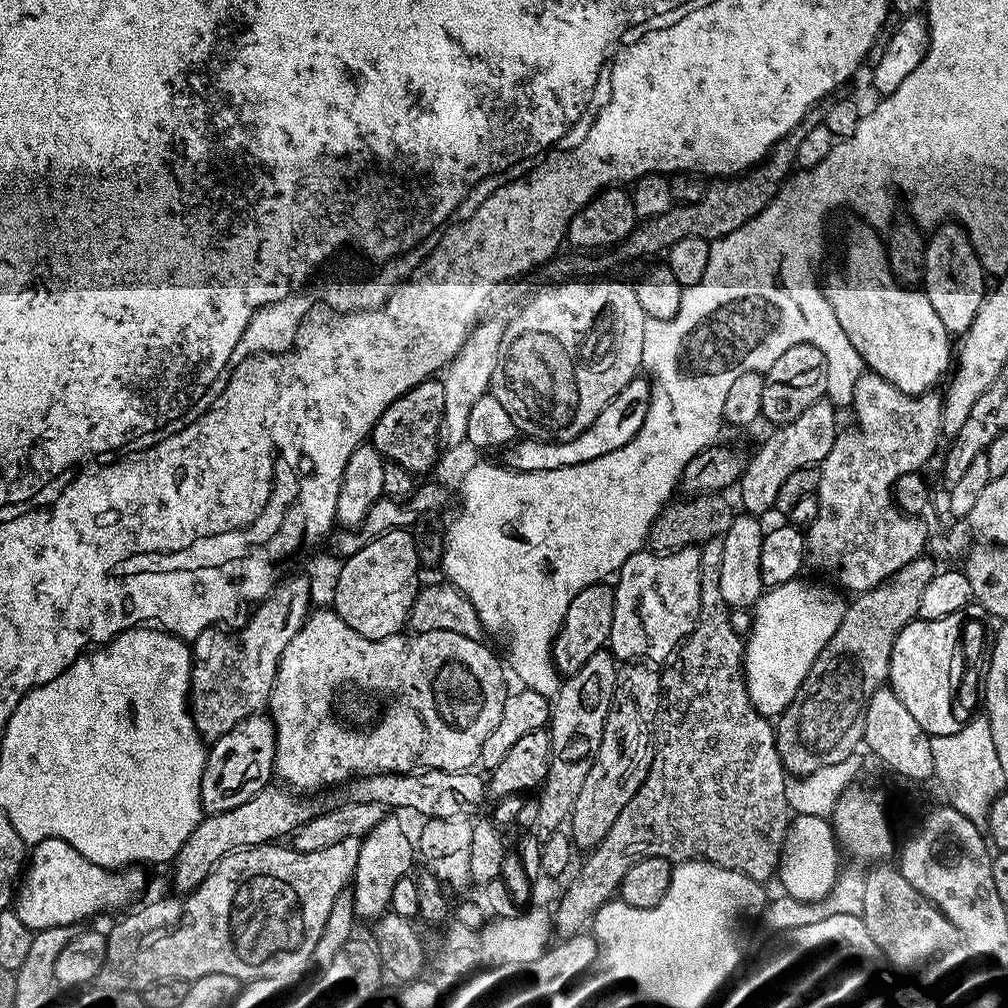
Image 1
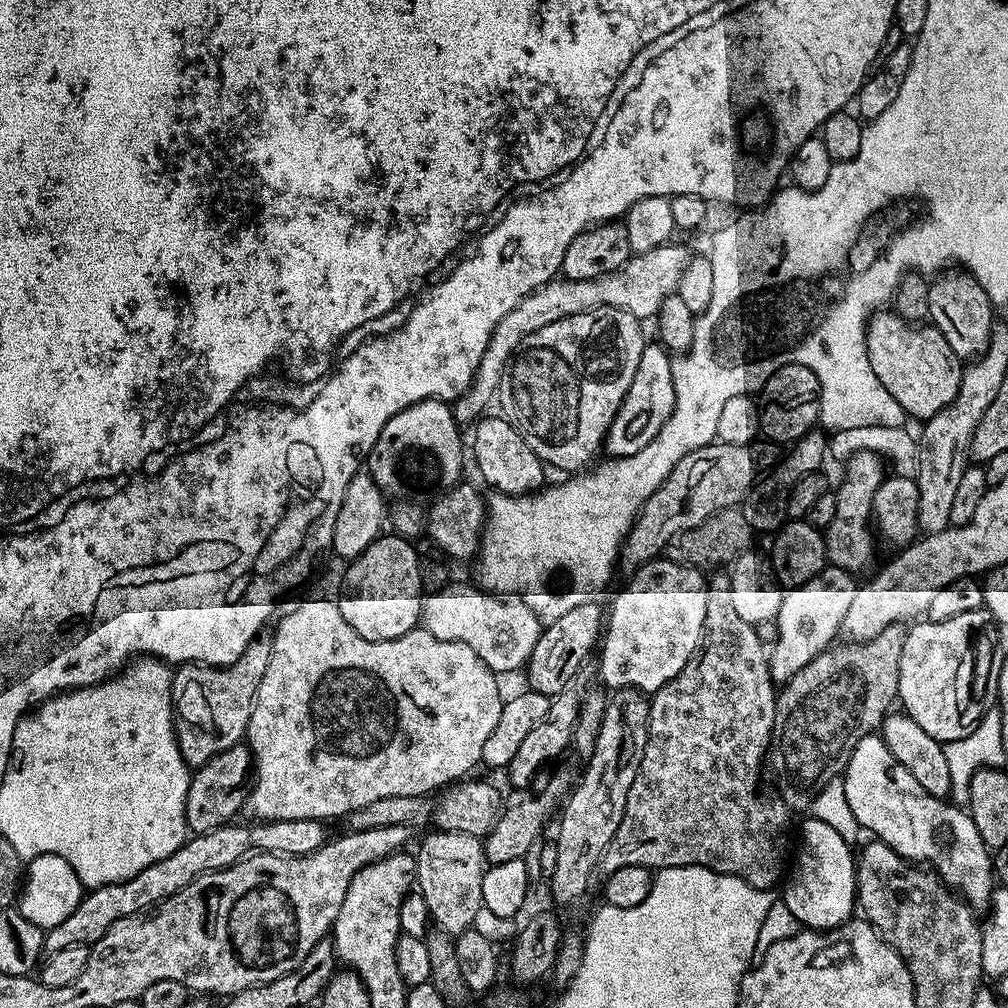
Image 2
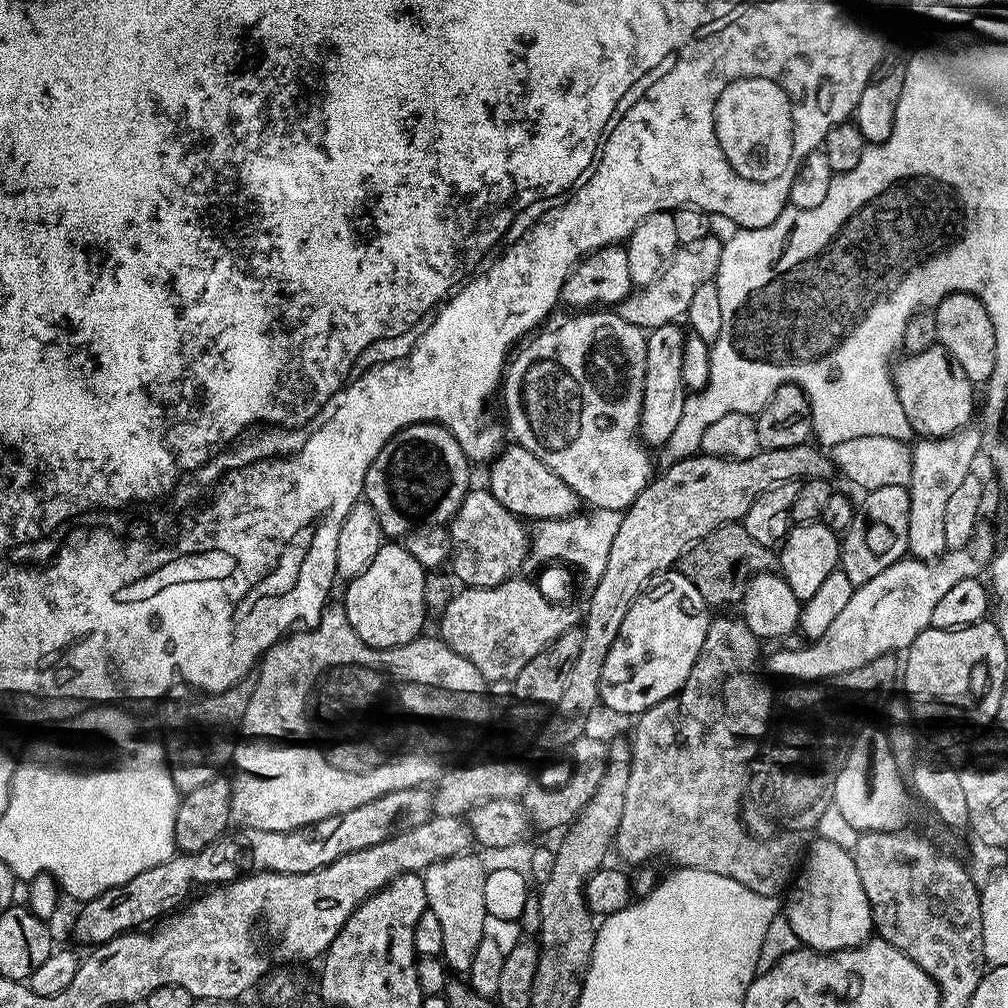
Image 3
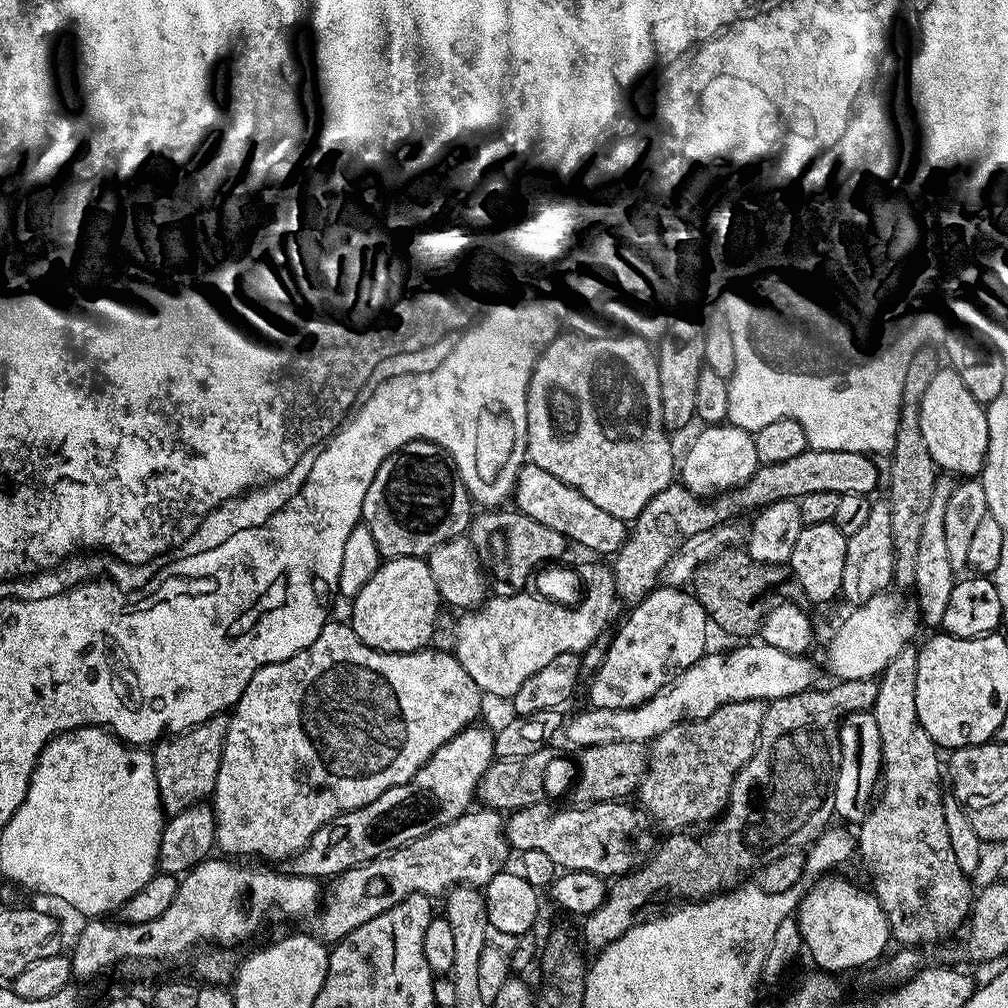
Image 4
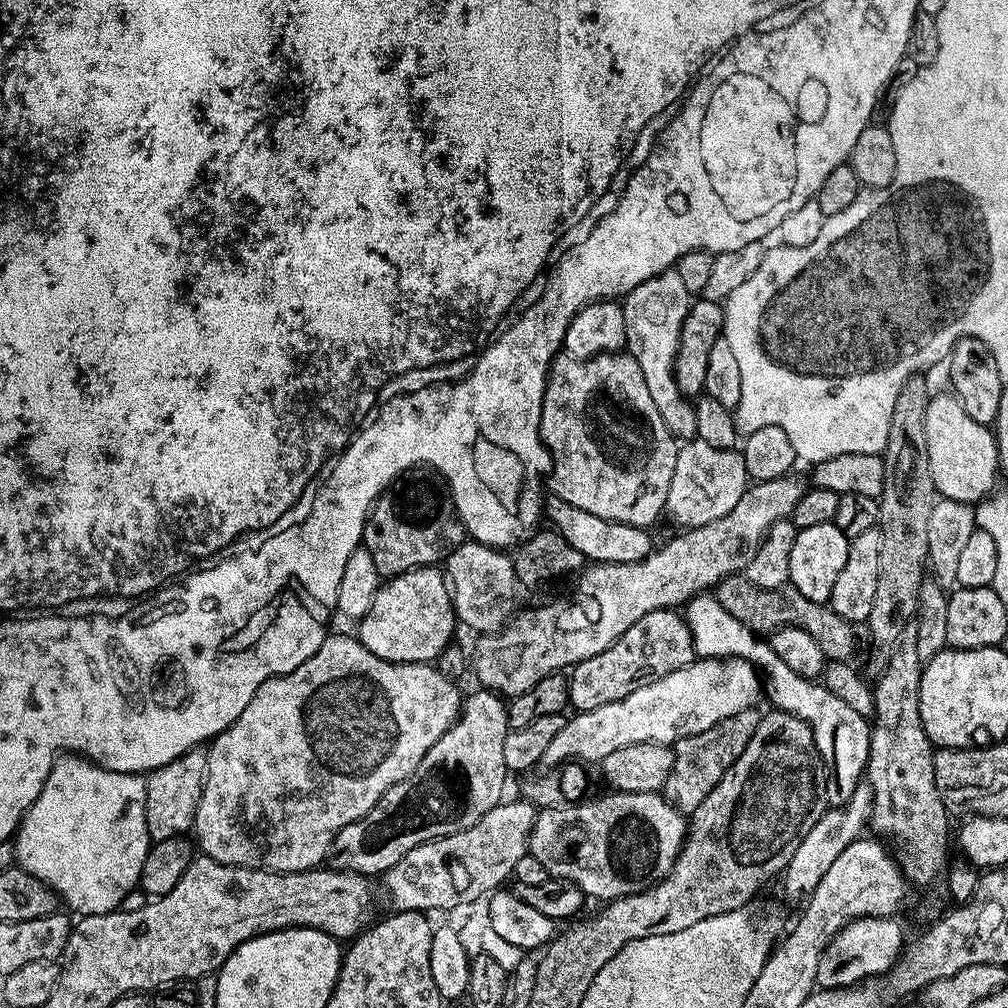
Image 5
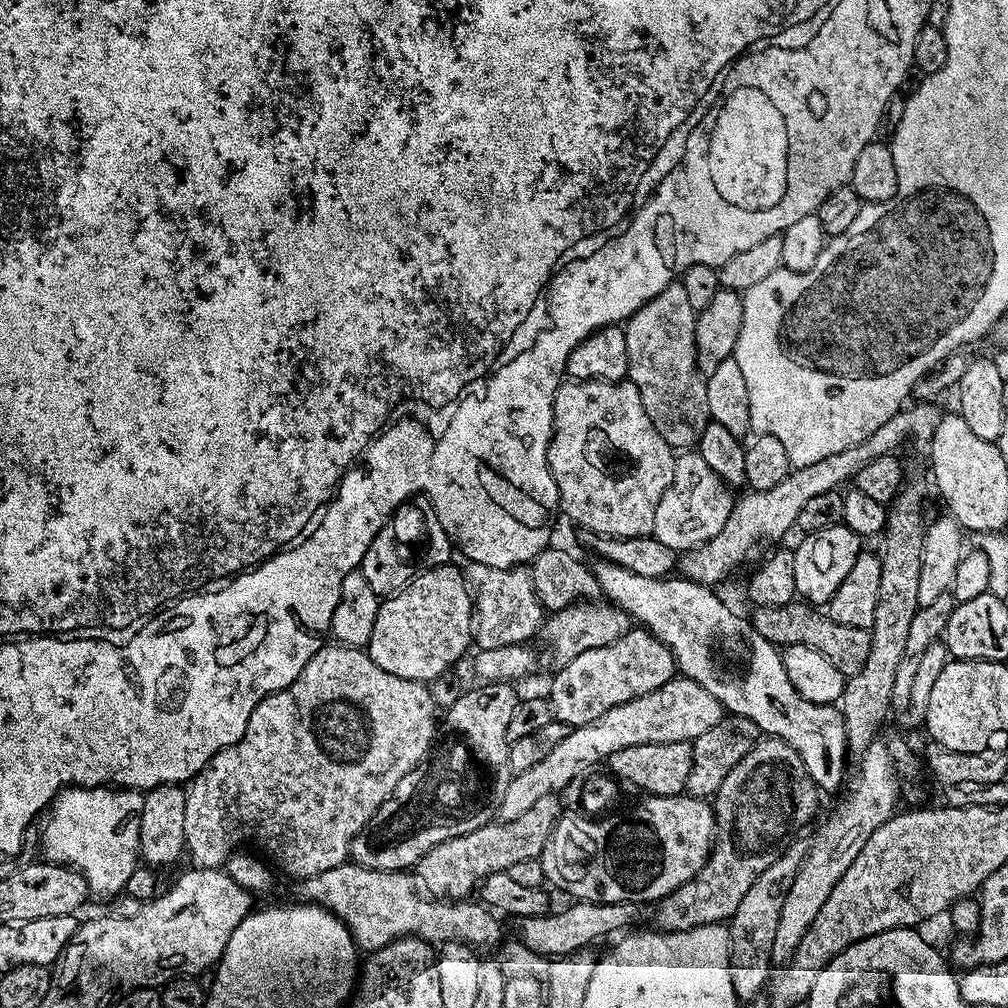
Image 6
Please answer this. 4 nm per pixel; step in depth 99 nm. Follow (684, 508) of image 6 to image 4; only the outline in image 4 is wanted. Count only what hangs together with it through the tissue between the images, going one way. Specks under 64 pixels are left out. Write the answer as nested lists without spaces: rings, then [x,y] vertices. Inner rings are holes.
[[[710,424],[699,429],[701,432],[692,440],[684,452],[684,461],[678,464],[678,480],[685,488],[697,494],[716,494],[721,490],[734,488],[745,483],[760,467],[758,452],[754,450],[753,433],[742,430],[736,424]]]

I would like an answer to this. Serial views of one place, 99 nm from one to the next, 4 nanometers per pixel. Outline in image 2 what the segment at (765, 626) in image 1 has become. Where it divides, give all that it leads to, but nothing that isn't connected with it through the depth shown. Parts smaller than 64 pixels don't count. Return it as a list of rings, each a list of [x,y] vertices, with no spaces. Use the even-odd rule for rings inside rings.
[[[828,566],[810,582],[785,591],[784,601],[774,621],[776,645],[770,648],[773,681],[787,682],[791,676],[798,674],[798,670],[802,670],[802,666],[828,651],[835,641],[832,639],[841,635],[846,610],[850,610],[850,602],[854,602],[858,587],[857,581],[852,580],[855,580],[853,573]]]

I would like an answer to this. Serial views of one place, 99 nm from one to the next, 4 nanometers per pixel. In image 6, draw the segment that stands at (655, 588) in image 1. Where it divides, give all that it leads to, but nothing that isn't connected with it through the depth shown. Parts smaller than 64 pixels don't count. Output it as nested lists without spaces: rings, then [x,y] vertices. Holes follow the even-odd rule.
[[[643,626],[629,627],[628,633],[618,642],[610,646],[602,646],[594,650],[586,650],[578,654],[578,658],[571,660],[564,668],[555,669],[556,677],[552,680],[553,717],[566,722],[571,728],[581,728],[584,724],[594,722],[606,714],[606,710],[614,710],[614,706],[622,706],[622,702],[630,702],[635,696],[645,696],[658,690],[666,682],[670,682],[677,675],[676,660],[671,650],[663,644],[656,635]]]

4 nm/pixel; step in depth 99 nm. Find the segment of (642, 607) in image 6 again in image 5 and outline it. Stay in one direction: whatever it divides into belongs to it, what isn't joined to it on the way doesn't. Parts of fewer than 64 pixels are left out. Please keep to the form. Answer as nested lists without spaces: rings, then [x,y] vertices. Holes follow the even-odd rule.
[[[701,594],[693,596],[688,601],[682,612],[684,621],[688,623],[688,629],[692,635],[692,651],[700,658],[731,658],[733,660],[748,660],[756,665],[762,676],[762,688],[766,693],[766,700],[769,700],[773,709],[789,712],[798,718],[802,718],[810,726],[814,734],[814,742],[818,746],[818,752],[826,765],[828,781],[826,782],[826,798],[829,805],[843,806],[850,802],[857,784],[861,783],[868,766],[868,755],[870,754],[870,742],[872,741],[872,728],[869,721],[853,709],[847,702],[842,702],[837,694],[832,694],[823,682],[807,680],[802,674],[794,674],[778,654],[774,654],[771,643],[761,638],[757,633],[750,631],[734,614],[726,614],[726,610],[716,601],[715,595]]]

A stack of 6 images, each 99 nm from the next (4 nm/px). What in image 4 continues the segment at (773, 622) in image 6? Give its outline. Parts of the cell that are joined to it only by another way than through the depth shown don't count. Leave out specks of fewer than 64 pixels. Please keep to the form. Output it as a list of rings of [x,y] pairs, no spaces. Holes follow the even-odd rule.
[[[733,546],[731,548],[723,548],[722,551],[719,552],[714,558],[710,558],[701,568],[698,569],[695,574],[692,576],[692,583],[690,585],[691,591],[694,593],[696,600],[702,607],[706,610],[706,614],[708,615],[709,621],[713,625],[716,624],[718,627],[721,628],[724,632],[729,632],[732,636],[744,636],[740,638],[752,638],[757,635],[760,631],[760,623],[764,620],[764,613],[766,611],[766,603],[764,604],[764,599],[767,598],[768,592],[776,592],[779,590],[780,587],[784,584],[784,572],[785,569],[780,566],[773,566],[770,564],[754,564],[752,563],[752,559],[750,558],[750,554],[747,550],[740,546]]]

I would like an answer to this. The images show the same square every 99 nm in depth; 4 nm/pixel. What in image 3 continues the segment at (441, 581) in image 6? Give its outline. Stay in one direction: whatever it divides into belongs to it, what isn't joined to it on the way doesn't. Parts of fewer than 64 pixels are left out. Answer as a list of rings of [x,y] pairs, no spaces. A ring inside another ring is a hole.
[[[385,542],[374,554],[374,562],[358,578],[347,581],[342,603],[354,634],[372,648],[397,648],[417,639],[423,630],[425,573],[418,558],[406,551],[403,543]]]

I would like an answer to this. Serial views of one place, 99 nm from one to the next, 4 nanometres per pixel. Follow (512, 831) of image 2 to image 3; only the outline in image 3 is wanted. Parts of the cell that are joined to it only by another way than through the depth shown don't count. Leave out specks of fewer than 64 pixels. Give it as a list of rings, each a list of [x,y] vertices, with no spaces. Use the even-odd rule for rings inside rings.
[[[585,734],[579,736],[570,746],[570,763],[572,773],[565,785],[557,788],[544,788],[539,782],[532,782],[522,797],[522,803],[531,827],[541,828],[544,832],[552,832],[555,828],[567,829],[568,825],[580,815],[580,811],[594,798],[594,792],[602,782],[608,765],[608,744],[598,737]]]

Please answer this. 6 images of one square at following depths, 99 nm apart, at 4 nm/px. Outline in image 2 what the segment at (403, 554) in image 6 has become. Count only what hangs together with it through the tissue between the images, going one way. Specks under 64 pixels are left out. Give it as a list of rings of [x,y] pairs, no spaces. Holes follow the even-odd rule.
[[[423,400],[417,404],[406,406],[386,426],[382,426],[382,434],[378,434],[378,442],[374,442],[372,451],[366,457],[366,471],[372,477],[378,490],[384,493],[389,501],[399,502],[431,502],[442,492],[461,483],[464,472],[464,456],[466,460],[466,444],[460,441],[461,425],[456,423],[451,407],[442,400]]]

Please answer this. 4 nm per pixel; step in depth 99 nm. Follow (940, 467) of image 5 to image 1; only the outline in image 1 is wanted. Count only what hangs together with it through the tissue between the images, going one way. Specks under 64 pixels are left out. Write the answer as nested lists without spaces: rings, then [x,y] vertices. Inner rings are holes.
[[[875,231],[856,232],[848,244],[844,273],[823,285],[824,297],[858,350],[865,369],[877,372],[886,382],[898,386],[907,396],[933,391],[940,379],[949,375],[954,360],[954,344],[946,326],[930,306],[930,298],[919,287],[905,287],[896,280],[888,265],[885,241]]]

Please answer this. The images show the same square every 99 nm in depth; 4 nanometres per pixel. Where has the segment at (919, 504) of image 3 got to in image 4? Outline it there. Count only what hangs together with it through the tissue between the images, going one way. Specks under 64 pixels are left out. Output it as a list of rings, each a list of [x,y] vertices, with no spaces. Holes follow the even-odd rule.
[[[940,478],[935,481],[932,501],[924,514],[921,538],[918,541],[918,552],[914,563],[915,607],[918,609],[918,620],[928,630],[936,630],[943,625],[946,605],[950,602],[950,590],[954,583],[954,570],[950,566],[950,554],[946,550],[946,502],[950,498],[954,484],[951,479]]]

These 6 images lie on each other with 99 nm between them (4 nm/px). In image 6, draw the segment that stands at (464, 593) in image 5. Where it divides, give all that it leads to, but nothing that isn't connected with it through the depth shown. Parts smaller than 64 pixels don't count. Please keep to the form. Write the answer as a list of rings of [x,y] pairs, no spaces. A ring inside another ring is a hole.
[[[470,562],[464,570],[472,593],[474,612],[473,641],[478,650],[497,649],[499,646],[523,644],[541,631],[546,618],[537,592],[534,590],[532,573],[525,567],[502,568]]]

